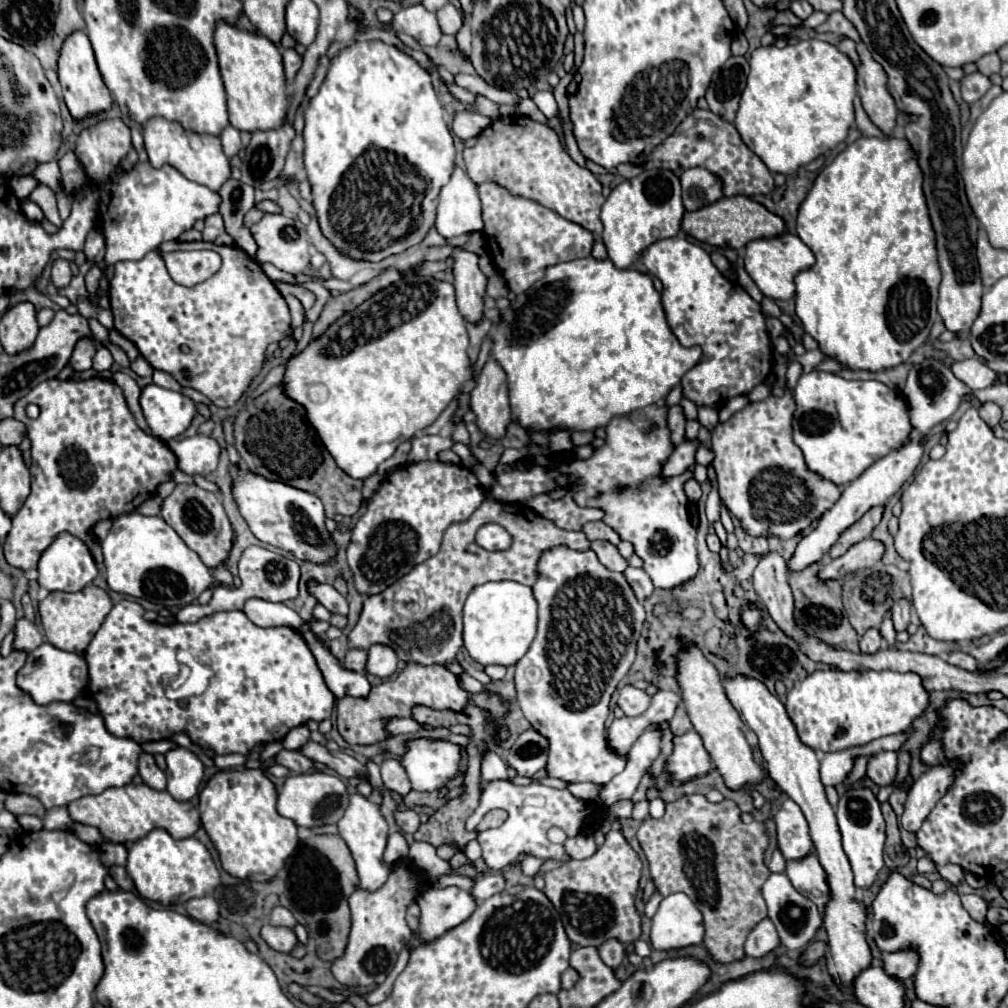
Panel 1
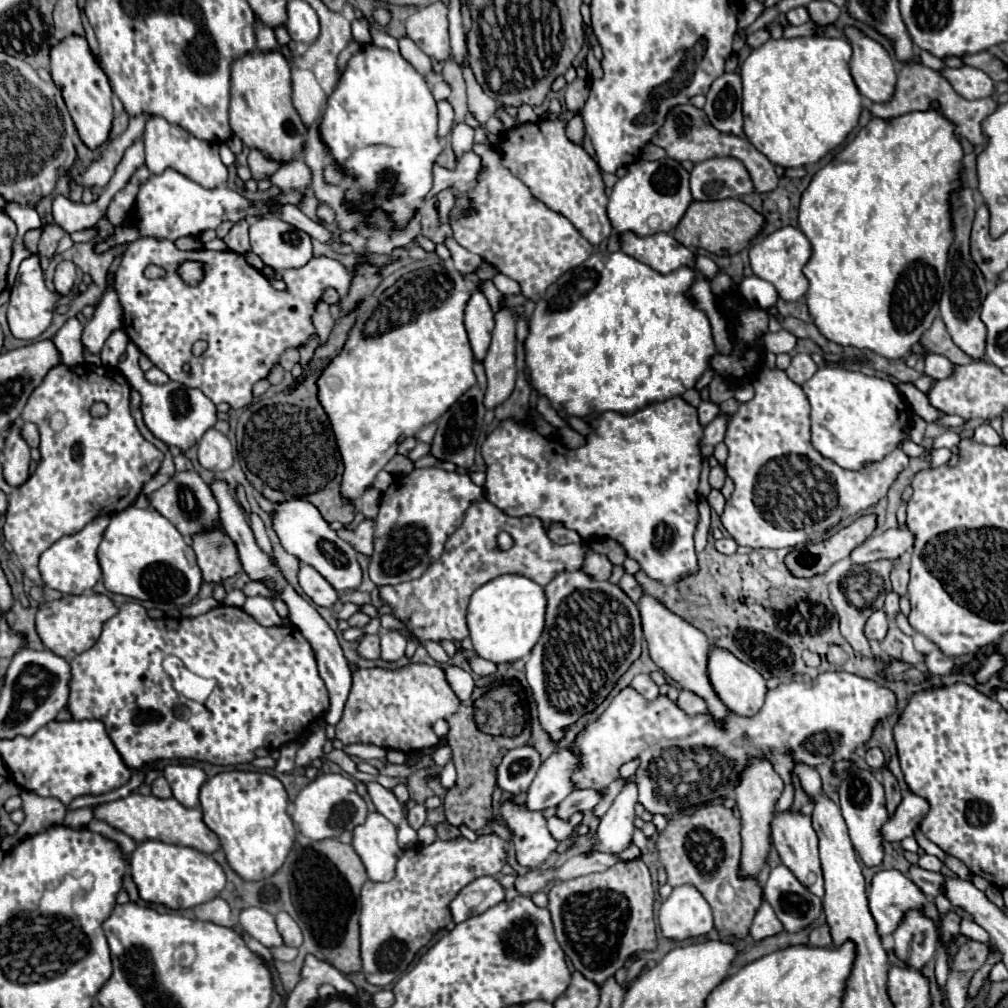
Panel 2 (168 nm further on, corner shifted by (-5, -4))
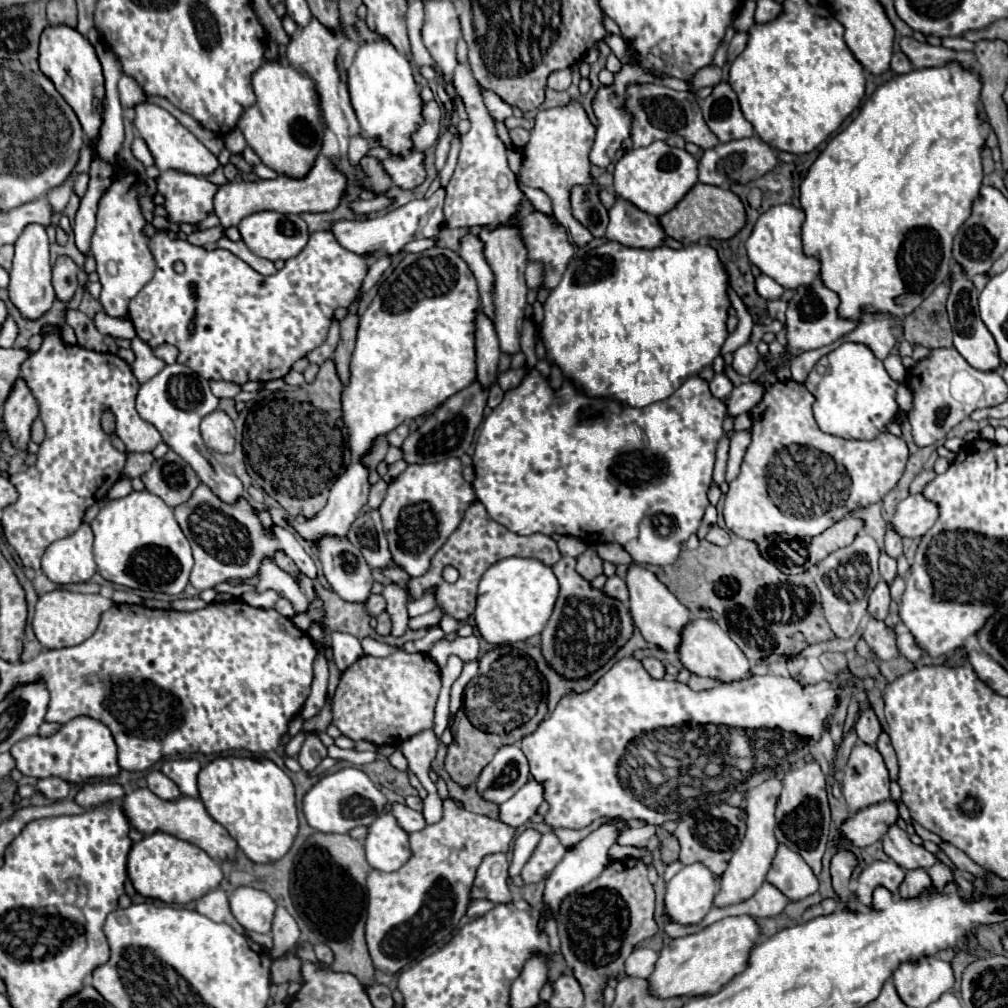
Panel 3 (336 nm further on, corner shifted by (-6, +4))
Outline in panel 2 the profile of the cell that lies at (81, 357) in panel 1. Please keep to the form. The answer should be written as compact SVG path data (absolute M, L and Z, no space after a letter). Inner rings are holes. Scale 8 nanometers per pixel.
M108 288L94 312L94 318L84 326L82 332L82 346L90 354L100 354L106 338L120 328L122 320L122 306L114 288Z

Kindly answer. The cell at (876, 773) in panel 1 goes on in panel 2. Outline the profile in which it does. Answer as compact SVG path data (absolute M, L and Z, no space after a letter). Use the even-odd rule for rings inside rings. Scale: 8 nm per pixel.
M878 748L868 750L868 754L866 754L866 762L868 762L870 768L882 768L882 766L886 764L886 760L884 760L884 756L882 756L882 752L880 752Z

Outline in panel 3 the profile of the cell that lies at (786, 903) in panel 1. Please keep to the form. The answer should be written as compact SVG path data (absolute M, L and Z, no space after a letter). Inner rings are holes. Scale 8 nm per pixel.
M779 844L777 856L767 874L767 882L777 886L789 900L801 900L817 892L817 876L801 854L793 852L785 844Z

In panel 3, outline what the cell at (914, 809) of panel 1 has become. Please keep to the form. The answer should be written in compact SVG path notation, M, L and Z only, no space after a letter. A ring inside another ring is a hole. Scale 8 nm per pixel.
M891 800L879 802L851 814L841 824L839 836L857 848L865 848L881 840L881 836L887 832L887 826L895 824L897 818L897 806Z

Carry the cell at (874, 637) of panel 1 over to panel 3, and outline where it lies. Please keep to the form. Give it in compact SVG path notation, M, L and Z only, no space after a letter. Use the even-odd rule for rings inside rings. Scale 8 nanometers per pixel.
M879 580L869 596L869 614L877 620L885 620L885 616L889 614L889 606L891 606L889 586L885 580Z

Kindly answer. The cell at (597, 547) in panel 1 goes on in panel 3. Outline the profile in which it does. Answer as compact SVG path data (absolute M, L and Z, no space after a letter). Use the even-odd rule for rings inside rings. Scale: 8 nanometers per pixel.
M589 546L579 558L577 558L577 572L585 578L585 580L593 580L595 576L603 574L603 560L597 556L595 548Z

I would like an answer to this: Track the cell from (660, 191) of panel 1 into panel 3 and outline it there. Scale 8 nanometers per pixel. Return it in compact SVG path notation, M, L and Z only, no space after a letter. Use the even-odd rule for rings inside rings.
M655 140L645 148L635 148L625 152L625 156L615 164L615 194L633 202L643 212L659 218L675 206L691 186L697 182L697 160L685 150L669 146L665 140Z

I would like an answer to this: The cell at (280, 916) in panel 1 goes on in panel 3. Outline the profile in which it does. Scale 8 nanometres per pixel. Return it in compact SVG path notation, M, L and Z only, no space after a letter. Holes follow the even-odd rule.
M277 906L271 926L271 938L273 938L273 950L277 954L289 952L299 942L299 926L283 906Z

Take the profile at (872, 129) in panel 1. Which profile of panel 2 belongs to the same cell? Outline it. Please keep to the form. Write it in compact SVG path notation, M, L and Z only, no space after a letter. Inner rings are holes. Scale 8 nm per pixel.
M903 64L896 83L895 93L892 99L887 103L872 103L869 111L874 118L882 118L882 120L892 120L900 115L910 114L910 112L926 112L932 108L932 104L938 104L936 110L956 126L956 134L962 134L966 140L970 140L972 144L986 144L986 138L982 138L982 128L980 122L982 118L986 118L986 114L992 114L998 106L996 98L982 98L982 100L964 100L960 94L954 92L952 84L938 72L932 70L928 66L922 64ZM876 112L876 114L874 114Z

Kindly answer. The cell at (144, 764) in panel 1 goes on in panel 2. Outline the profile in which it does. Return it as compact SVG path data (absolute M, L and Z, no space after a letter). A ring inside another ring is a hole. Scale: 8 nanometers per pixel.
M160 776L160 778L156 778L156 780L152 782L152 794L158 796L158 798L170 798L170 796L172 796L170 784L166 782L164 776Z

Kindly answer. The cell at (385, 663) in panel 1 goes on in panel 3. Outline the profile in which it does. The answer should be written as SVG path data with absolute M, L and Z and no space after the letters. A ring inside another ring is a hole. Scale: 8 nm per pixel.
M387 584L383 590L383 596L387 600L387 612L391 614L393 620L393 636L401 636L407 630L407 602L409 602L409 592L407 588L399 584Z

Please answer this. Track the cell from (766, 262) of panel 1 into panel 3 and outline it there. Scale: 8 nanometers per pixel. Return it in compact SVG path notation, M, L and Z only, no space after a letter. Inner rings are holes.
M779 204L763 212L745 242L749 260L769 278L773 278L783 288L793 290L795 286L811 282L811 278L819 276L821 264L815 256L805 256L801 246L801 224L803 224L805 212L801 208L795 208L793 204Z

